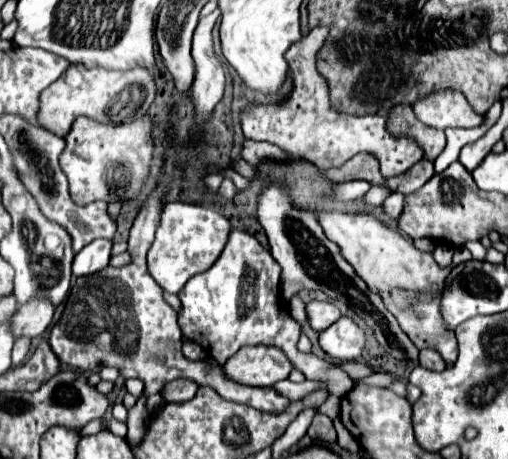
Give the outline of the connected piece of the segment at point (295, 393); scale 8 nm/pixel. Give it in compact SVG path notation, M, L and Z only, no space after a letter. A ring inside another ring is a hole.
M290 379L278 381L278 385L274 385L274 389L278 393L282 393L284 397L288 397L290 401L302 401L306 395L314 393L320 389L320 381L304 381L304 383L292 383Z

